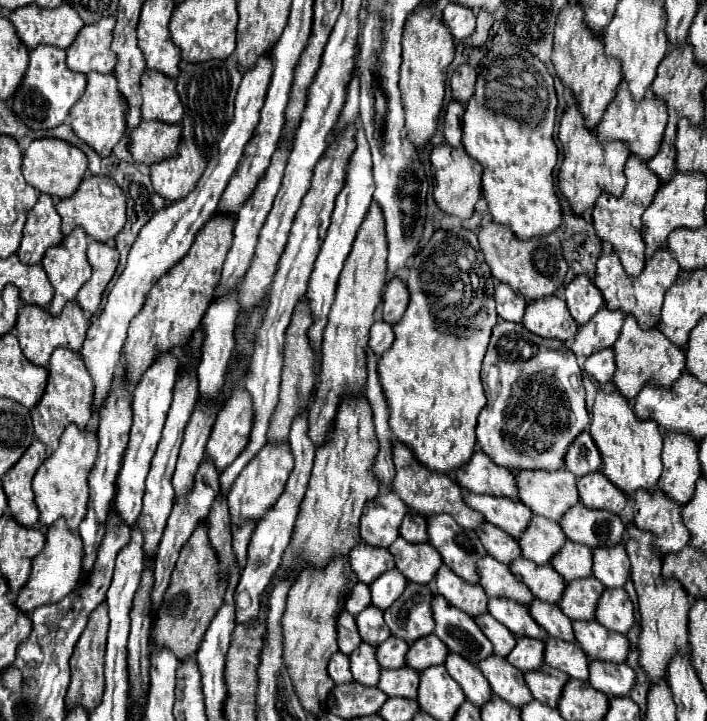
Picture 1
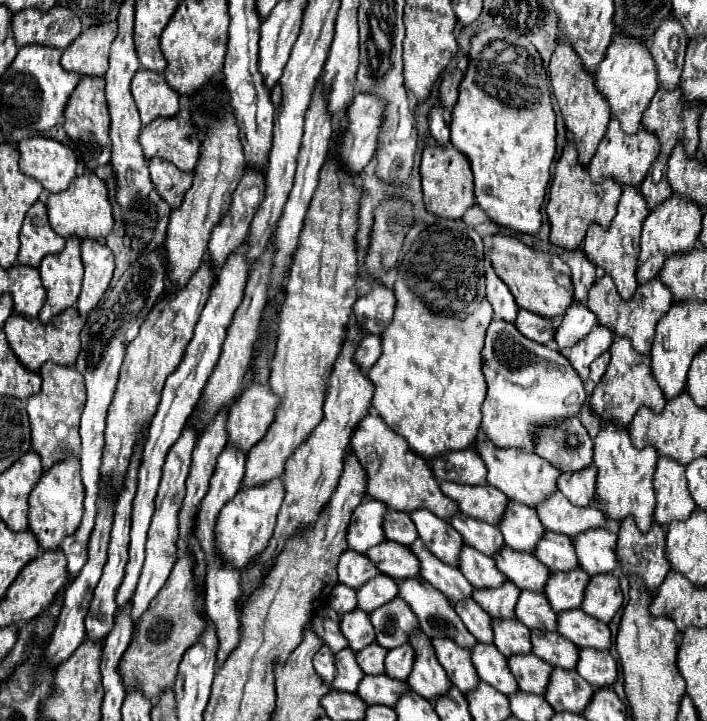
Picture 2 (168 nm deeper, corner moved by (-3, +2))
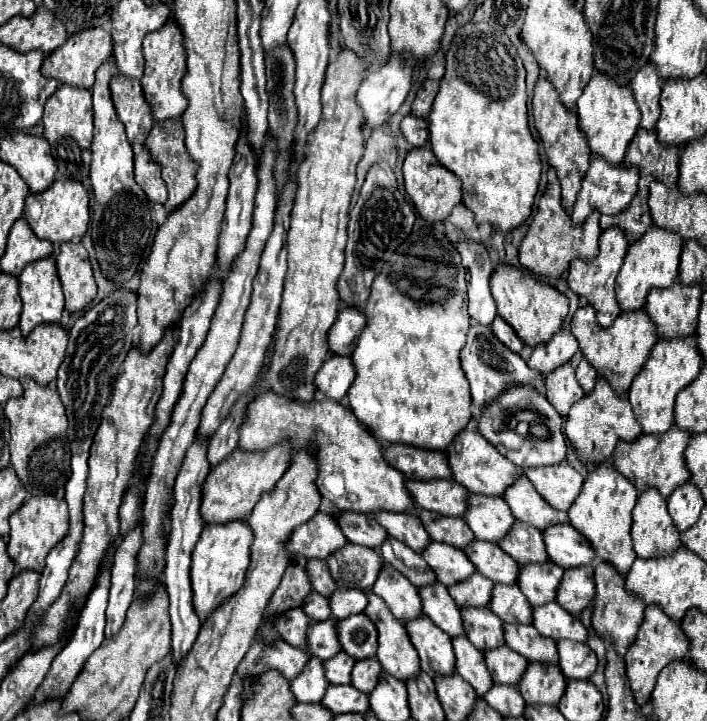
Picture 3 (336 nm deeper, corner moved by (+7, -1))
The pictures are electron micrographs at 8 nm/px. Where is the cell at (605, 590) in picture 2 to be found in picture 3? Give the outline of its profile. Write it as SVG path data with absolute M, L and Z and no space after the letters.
M586 564L564 572L564 580L558 588L556 602L572 616L580 616L580 612L594 602L594 596L596 596L594 568Z

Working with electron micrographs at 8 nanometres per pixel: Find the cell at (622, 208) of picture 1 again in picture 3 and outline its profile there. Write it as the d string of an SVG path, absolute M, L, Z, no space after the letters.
M612 226L612 228L606 228L602 234L600 234L600 252L594 260L582 260L582 258L576 258L570 262L570 274L568 274L568 286L580 296L580 298L586 298L598 312L598 324L602 326L608 326L616 320L616 316L620 314L620 306L616 302L616 292L614 292L614 280L622 268L622 262L624 262L624 256L626 256L626 250L628 250L628 240L626 240L626 234L620 226Z

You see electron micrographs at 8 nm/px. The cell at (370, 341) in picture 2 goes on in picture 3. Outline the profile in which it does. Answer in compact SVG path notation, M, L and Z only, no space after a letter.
M330 356L316 374L316 388L328 398L342 400L356 378L356 368L350 356Z

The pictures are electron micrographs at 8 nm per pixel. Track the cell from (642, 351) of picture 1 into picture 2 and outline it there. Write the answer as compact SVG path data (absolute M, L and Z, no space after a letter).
M614 339L610 347L610 365L600 379L600 383L594 387L590 395L590 411L604 423L616 423L620 427L628 427L632 423L632 417L640 407L648 407L652 411L662 411L666 405L662 389L658 389L652 373L650 373L650 355L640 355L632 349L628 339Z

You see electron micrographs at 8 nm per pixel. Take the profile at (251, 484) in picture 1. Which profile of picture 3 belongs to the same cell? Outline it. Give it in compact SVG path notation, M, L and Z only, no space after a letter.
M232 520L228 524L208 524L204 526L200 540L192 552L192 590L194 590L194 608L204 622L208 612L216 608L222 600L236 594L240 590L240 584L244 584L246 570L250 566L250 546L252 546L254 534L248 520Z

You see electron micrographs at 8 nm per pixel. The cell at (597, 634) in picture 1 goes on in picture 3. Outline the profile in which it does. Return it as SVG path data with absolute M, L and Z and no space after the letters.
M558 602L534 608L532 624L542 636L548 636L552 640L568 638L568 640L576 640L576 642L586 642L588 634L590 634L588 628L578 618L564 612Z

